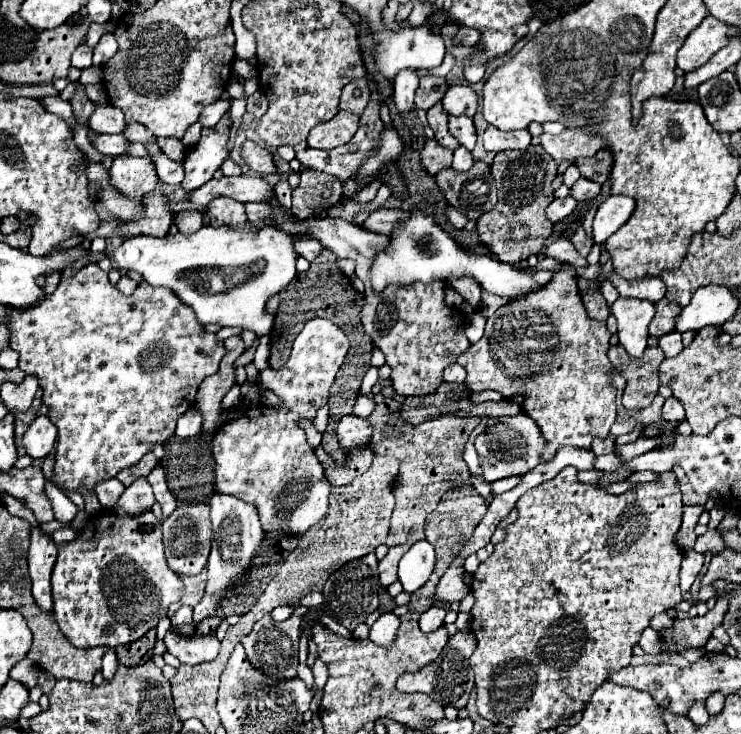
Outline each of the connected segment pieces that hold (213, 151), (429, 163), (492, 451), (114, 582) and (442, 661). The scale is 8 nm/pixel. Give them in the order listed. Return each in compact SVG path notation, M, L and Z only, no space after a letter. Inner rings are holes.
M225 114L217 126L201 130L201 140L187 150L183 162L185 166L185 178L181 182L183 190L193 192L199 186L203 186L207 180L213 178L215 170L219 170L223 160L229 158L229 150L227 150L229 126L231 122L227 120Z
M431 138L425 142L425 148L421 152L421 162L429 174L437 174L443 168L451 168L453 152L449 148L441 148L439 142L435 142L435 138Z
M519 412L515 416L489 418L487 428L475 438L475 448L477 448L483 476L487 482L507 478L507 476L527 474L529 470L533 470L541 462L539 452L545 448L545 444L547 444L547 440L543 440L539 426L525 412Z
M101 510L87 518L85 526L79 530L75 540L57 546L59 554L51 576L53 618L73 646L115 648L121 644L135 642L149 630L157 628L157 622L167 616L167 608L183 598L183 578L177 572L171 572L163 552L161 524L163 522L151 510L141 512L141 516L119 516L113 510ZM111 598L117 598L119 604L113 606Z
M461 630L455 636L449 638L449 642L445 644L443 652L439 654L439 658L421 668L419 672L413 674L403 674L397 680L397 690L399 692L423 692L427 696L431 696L433 700L437 700L443 706L453 706L453 708L463 708L467 704L467 698L473 690L473 670L469 666L469 656L473 654L477 646L477 640L473 636L471 630Z

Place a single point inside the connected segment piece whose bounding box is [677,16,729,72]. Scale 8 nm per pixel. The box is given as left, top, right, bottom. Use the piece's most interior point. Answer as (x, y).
(711, 35)

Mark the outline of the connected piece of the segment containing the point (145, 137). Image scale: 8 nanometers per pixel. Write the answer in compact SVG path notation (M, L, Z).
M125 124L125 130L121 132L121 136L125 136L129 142L153 142L153 134L143 128L141 124Z

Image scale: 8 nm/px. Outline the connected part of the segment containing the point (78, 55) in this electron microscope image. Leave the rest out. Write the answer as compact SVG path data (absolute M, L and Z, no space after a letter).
M79 44L79 48L75 48L75 52L73 52L71 66L89 68L91 66L91 56L93 56L93 48L89 48L87 44Z

